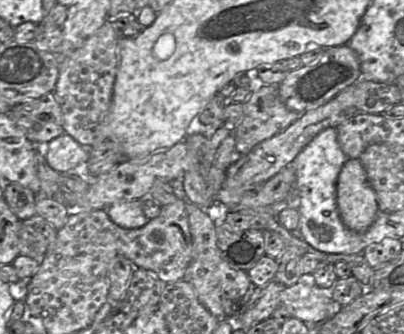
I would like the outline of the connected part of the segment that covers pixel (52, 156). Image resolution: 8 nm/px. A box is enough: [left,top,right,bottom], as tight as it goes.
[36,133,95,182]

